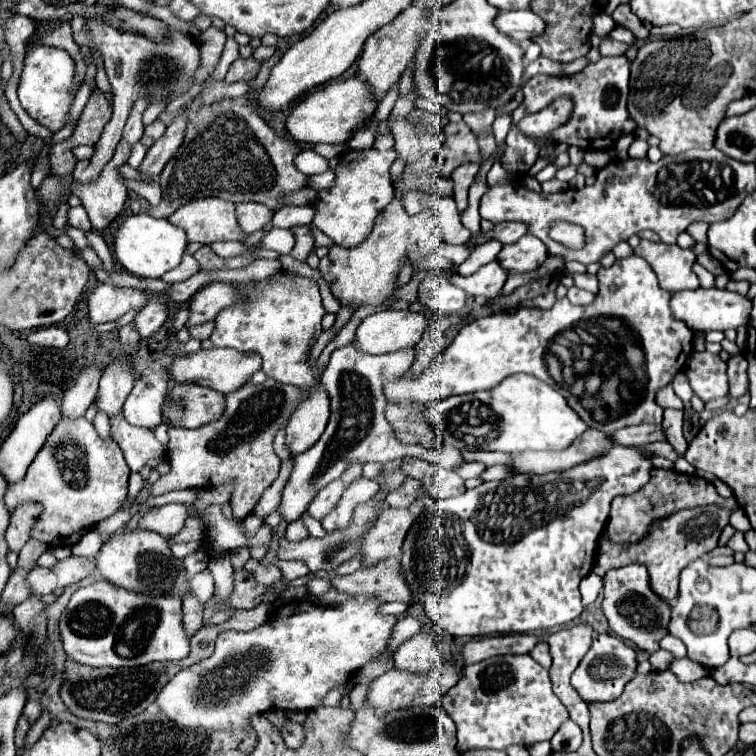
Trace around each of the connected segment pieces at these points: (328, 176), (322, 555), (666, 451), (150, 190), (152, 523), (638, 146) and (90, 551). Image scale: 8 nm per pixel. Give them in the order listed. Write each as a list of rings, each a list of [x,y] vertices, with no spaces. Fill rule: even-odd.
[[[325,170],[323,174],[309,176],[307,186],[309,186],[309,188],[315,188],[315,190],[321,190],[321,188],[329,188],[329,186],[333,186],[333,180],[335,180],[333,170]]]
[[[369,500],[367,504],[361,504],[355,512],[353,524],[345,530],[337,530],[337,532],[329,532],[325,538],[307,538],[301,542],[289,542],[283,538],[281,534],[281,526],[273,528],[273,532],[279,536],[279,548],[277,548],[277,558],[279,560],[303,560],[311,572],[319,572],[319,570],[335,570],[339,564],[347,562],[349,558],[353,558],[357,554],[357,538],[363,534],[363,528],[369,520],[373,520],[377,516],[375,508],[373,508],[373,500]]]
[[[653,442],[653,444],[647,444],[645,448],[641,448],[649,458],[655,458],[655,456],[661,456],[661,458],[667,458],[671,462],[675,462],[679,458],[679,454],[671,448],[671,444],[667,442]]]
[[[125,180],[127,188],[137,192],[139,196],[143,196],[151,206],[157,206],[161,202],[161,188],[157,182],[153,184],[141,184],[141,182],[131,182],[131,180]]]
[[[165,504],[165,506],[153,508],[151,512],[147,512],[141,518],[139,528],[171,538],[177,532],[181,532],[187,518],[189,518],[189,508],[185,504]]]
[[[635,138],[628,148],[628,155],[630,158],[635,159],[644,158],[646,157],[648,147],[649,146],[646,141]]]
[[[89,530],[73,548],[71,554],[73,556],[81,556],[81,558],[95,558],[99,548],[103,544],[103,536],[97,530]]]

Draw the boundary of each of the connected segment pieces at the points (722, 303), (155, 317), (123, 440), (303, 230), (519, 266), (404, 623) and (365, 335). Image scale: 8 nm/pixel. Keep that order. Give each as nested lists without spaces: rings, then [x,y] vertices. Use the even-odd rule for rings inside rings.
[[[697,288],[697,290],[671,294],[669,308],[673,312],[673,318],[683,320],[693,332],[709,332],[709,330],[727,330],[727,328],[737,328],[741,324],[747,324],[751,312],[751,300],[729,290]]]
[[[151,300],[147,302],[139,314],[135,316],[135,326],[137,326],[137,332],[147,338],[151,334],[155,334],[163,324],[165,320],[169,318],[169,308],[167,308],[167,302],[165,300]]]
[[[123,414],[111,420],[111,434],[123,450],[125,460],[133,472],[139,472],[149,458],[159,458],[165,454],[165,446],[155,440],[153,432],[149,432],[147,428],[129,426]]]
[[[295,226],[291,228],[293,236],[295,236],[295,252],[293,252],[293,258],[299,260],[299,262],[305,262],[307,256],[311,254],[313,250],[313,236],[311,236],[311,228],[309,226]]]
[[[521,236],[515,244],[507,244],[497,254],[497,262],[503,270],[511,272],[531,272],[547,258],[547,248],[535,236]]]
[[[413,616],[401,618],[401,620],[395,624],[393,636],[391,636],[391,640],[389,640],[389,642],[391,642],[391,644],[389,644],[389,650],[393,652],[393,650],[397,648],[397,644],[401,644],[403,640],[415,636],[419,630],[421,630],[421,622],[419,622],[419,620],[415,620]]]
[[[383,310],[367,316],[355,332],[355,348],[365,354],[387,354],[415,346],[427,322],[421,312]]]

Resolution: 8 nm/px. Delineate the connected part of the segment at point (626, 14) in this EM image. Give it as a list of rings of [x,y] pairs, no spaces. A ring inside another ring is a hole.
[[[627,4],[617,6],[617,10],[611,14],[611,18],[613,18],[619,26],[631,30],[631,32],[635,34],[635,38],[639,38],[639,40],[645,40],[645,38],[649,36],[649,32],[647,32],[647,28],[643,26],[643,22],[631,12],[631,8],[629,8]]]

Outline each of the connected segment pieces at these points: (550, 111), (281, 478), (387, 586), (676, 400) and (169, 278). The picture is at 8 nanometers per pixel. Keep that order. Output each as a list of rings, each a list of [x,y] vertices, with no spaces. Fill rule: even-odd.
[[[559,96],[557,100],[553,100],[547,108],[543,108],[537,114],[529,114],[523,120],[517,122],[517,128],[529,136],[535,138],[537,144],[541,146],[539,150],[539,158],[549,160],[549,164],[555,164],[555,142],[551,138],[551,132],[555,128],[559,128],[561,124],[569,122],[569,116],[573,112],[573,100],[569,96]]]
[[[291,458],[287,464],[283,464],[283,466],[281,466],[281,472],[279,472],[279,476],[277,476],[275,484],[271,484],[271,488],[269,488],[269,490],[265,490],[265,492],[263,492],[263,496],[261,496],[261,500],[257,502],[255,510],[253,510],[253,514],[257,514],[260,519],[264,520],[279,507],[283,486],[285,486],[285,480],[289,478],[291,466],[293,466],[293,458]]]
[[[387,558],[385,562],[379,562],[377,566],[365,570],[361,568],[349,576],[339,576],[337,572],[329,574],[333,580],[333,588],[345,594],[369,594],[385,602],[409,602],[411,598],[411,590],[399,574],[399,560],[395,558]]]
[[[667,384],[667,386],[665,386],[665,388],[661,388],[661,390],[657,390],[655,400],[657,400],[657,404],[659,404],[661,408],[683,408],[681,398],[673,392],[671,384]]]
[[[185,254],[181,264],[175,270],[169,270],[167,274],[163,274],[161,280],[165,280],[165,282],[181,282],[181,280],[187,280],[189,276],[197,274],[197,270],[199,270],[199,266],[197,266],[195,258],[191,254]]]

